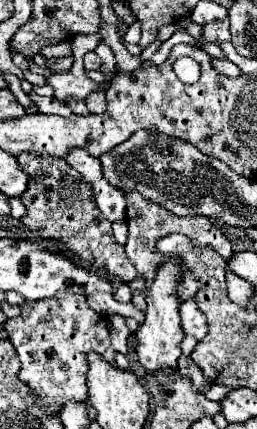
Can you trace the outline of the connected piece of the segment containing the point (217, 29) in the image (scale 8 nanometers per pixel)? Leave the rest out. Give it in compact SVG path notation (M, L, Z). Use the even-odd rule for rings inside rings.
M216 20L216 22L208 22L202 26L202 36L198 40L194 40L194 46L202 48L206 44L224 44L230 40L230 32L228 32L228 20Z

